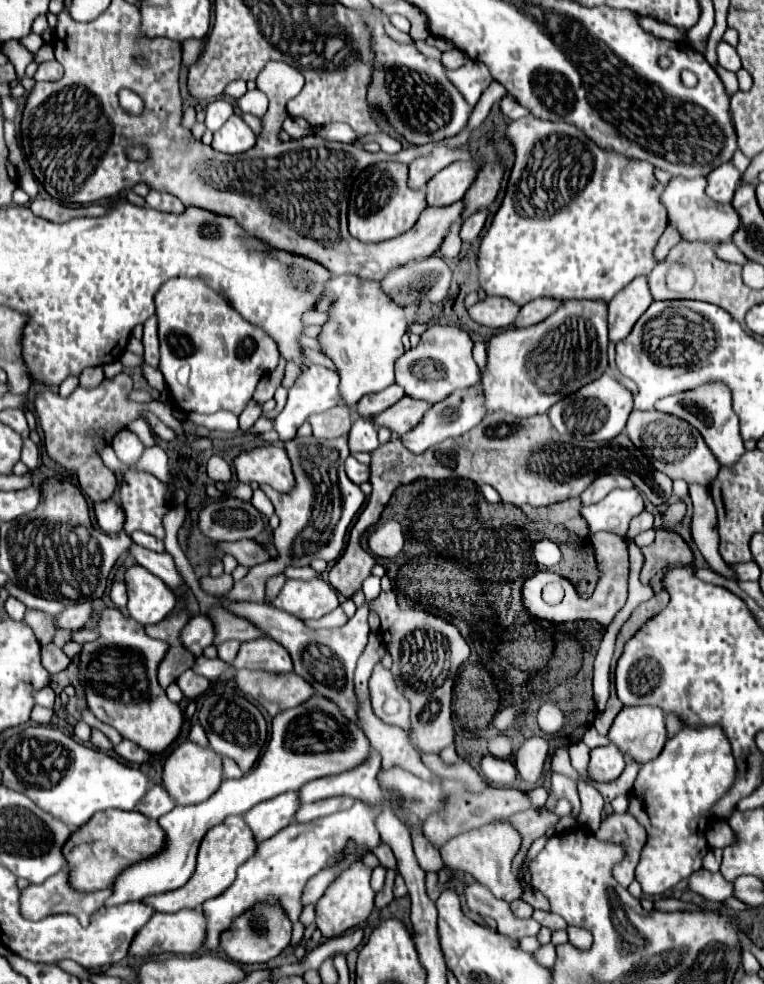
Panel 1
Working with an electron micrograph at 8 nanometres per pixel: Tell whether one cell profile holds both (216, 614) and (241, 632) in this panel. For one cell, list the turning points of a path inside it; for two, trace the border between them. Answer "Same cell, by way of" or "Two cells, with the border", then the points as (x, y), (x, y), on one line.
Same cell, by way of (239, 633)

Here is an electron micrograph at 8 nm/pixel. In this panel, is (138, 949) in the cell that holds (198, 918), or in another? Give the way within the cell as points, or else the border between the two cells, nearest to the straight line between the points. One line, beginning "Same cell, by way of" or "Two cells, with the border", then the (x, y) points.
Same cell, by way of (180, 936), (153, 933)

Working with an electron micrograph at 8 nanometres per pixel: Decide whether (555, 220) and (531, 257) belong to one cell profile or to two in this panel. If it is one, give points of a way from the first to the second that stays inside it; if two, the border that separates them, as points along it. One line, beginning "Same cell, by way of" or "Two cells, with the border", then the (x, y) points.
Same cell, by way of (543, 236)

